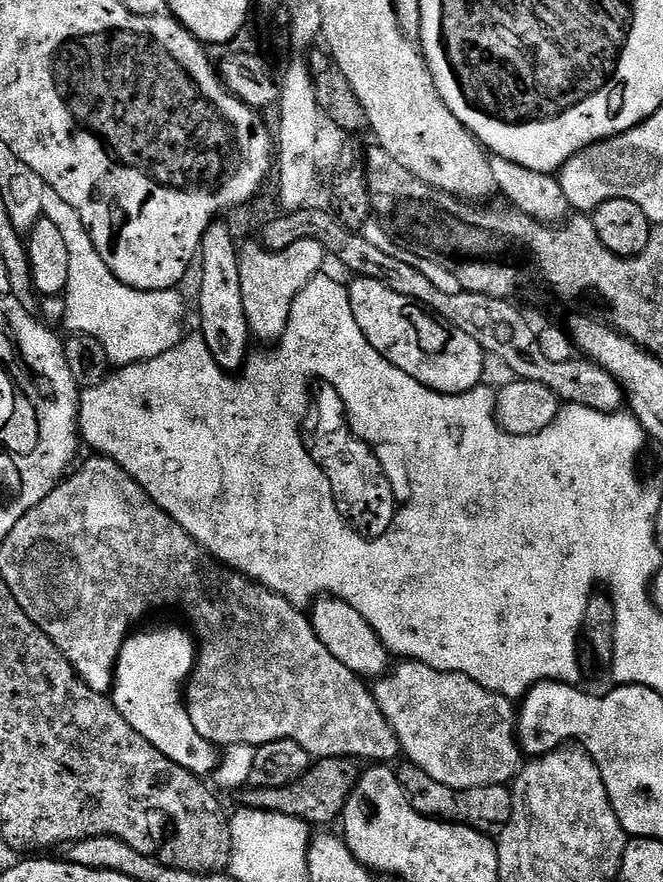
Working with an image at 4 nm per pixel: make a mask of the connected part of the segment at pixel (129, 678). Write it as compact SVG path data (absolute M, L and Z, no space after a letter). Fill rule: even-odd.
M154 628L138 633L135 631L129 635L120 648L120 657L116 659L110 699L118 714L122 714L122 718L130 726L134 726L134 730L138 730L138 734L142 734L142 738L146 738L150 746L154 746L163 756L170 758L170 762L190 770L195 776L208 778L216 771L218 748L202 738L198 730L194 730L194 722L190 722L186 700L182 695L186 681L192 674L192 665L196 663L198 651L195 639L185 632L180 628Z

